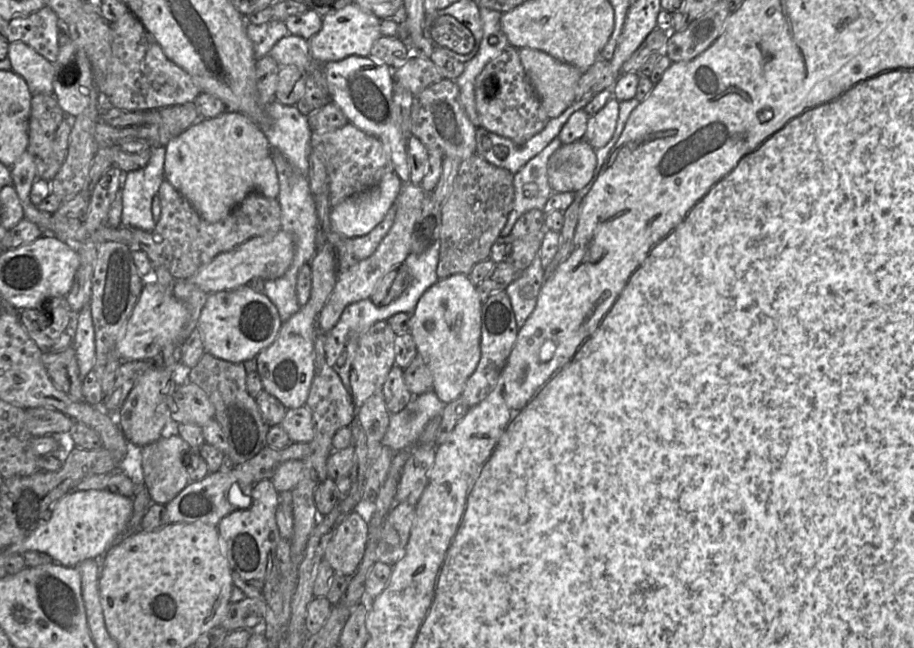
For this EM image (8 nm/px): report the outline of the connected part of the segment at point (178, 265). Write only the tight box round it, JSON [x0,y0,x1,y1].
[132,179,281,280]

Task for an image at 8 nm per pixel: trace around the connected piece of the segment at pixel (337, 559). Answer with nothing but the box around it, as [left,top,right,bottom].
[323,511,368,577]

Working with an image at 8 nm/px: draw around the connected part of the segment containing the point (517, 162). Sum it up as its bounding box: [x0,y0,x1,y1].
[476,101,588,174]

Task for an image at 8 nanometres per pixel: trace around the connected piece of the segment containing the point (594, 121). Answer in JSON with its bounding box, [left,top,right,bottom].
[584,97,619,149]

